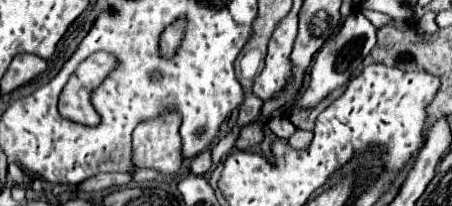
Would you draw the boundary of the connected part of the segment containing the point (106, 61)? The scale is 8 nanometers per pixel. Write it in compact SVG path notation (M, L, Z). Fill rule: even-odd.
M97 52L83 60L61 94L59 112L63 117L84 125L97 126L101 118L89 102L89 96L91 90L95 90L111 70L115 70L115 66L117 58L109 52Z

